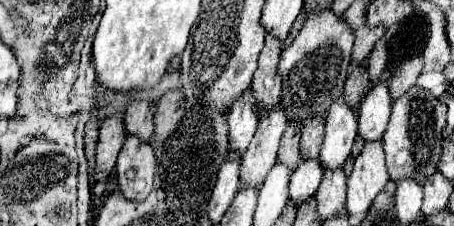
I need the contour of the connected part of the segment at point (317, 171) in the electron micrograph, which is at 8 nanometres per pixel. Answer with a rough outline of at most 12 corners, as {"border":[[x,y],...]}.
{"border":[[301,160],[291,176],[289,198],[299,206],[321,182],[321,164]]}

